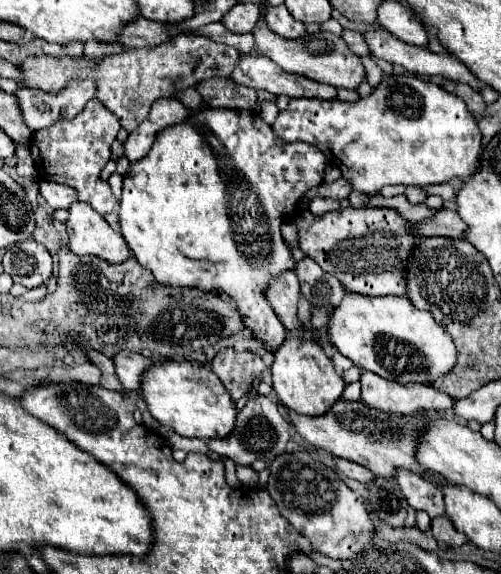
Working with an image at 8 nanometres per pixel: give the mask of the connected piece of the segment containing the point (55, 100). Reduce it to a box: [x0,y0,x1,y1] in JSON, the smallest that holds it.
[17,81,93,129]

